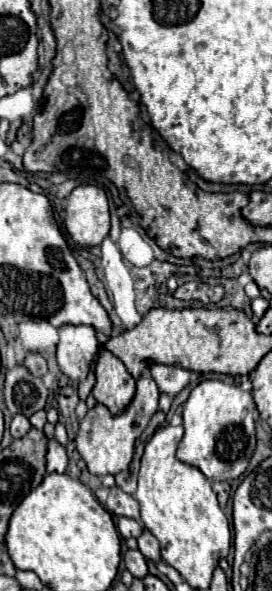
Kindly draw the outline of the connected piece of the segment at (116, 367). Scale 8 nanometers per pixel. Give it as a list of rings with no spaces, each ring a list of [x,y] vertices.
[[[100,344],[92,396],[102,402],[112,414],[118,414],[132,400],[134,390],[134,378],[128,374],[126,366]]]

